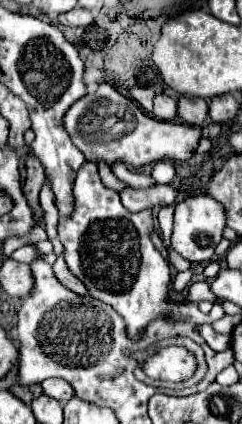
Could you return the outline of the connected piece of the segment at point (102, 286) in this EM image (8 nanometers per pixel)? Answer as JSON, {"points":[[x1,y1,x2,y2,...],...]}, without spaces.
{"points":[[85,162,75,176,73,182,73,212,67,218,59,218,57,232,59,240,63,244,63,256,69,266,69,270,87,286,89,294,93,298,99,298,107,304,111,304,125,320,127,332,133,340,139,340,141,330,147,326,149,320,155,318,171,318,171,320,181,320,181,322,191,322,193,325,209,324,222,318,225,312,221,304,215,303,213,309,208,314,203,314,195,304,169,304,169,290,171,290,171,270,167,260,161,256,161,252,155,248,151,234,155,232,155,216,153,210,141,210,141,212,129,212,121,200,119,194,107,186,103,186,97,164,95,162]]}

